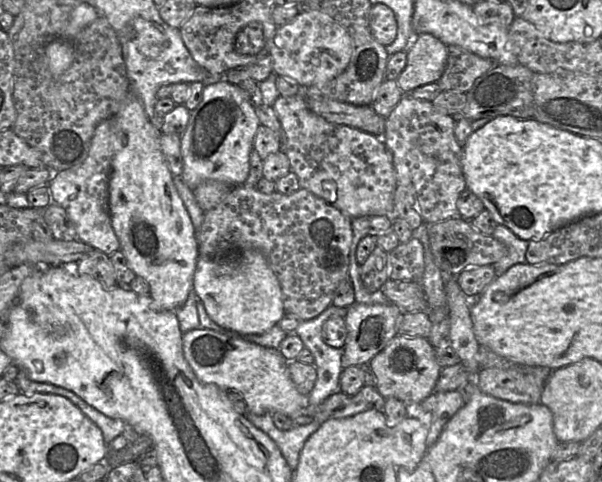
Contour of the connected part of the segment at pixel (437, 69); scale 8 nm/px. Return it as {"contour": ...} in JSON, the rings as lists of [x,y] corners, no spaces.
{"contour":[[[427,33],[415,36],[406,55],[406,67],[396,79],[403,93],[439,81],[446,66],[447,46],[438,38]]]}

